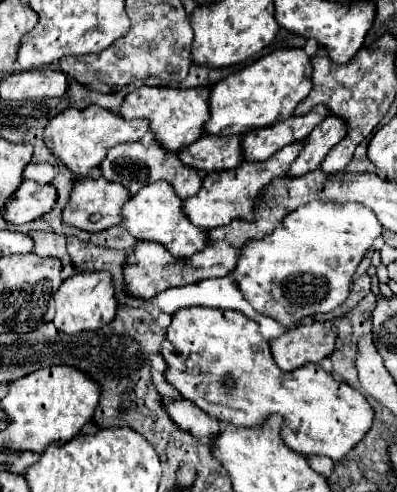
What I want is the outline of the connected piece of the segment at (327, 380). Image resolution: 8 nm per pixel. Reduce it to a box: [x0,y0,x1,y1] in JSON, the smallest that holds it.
[162,307,372,461]

